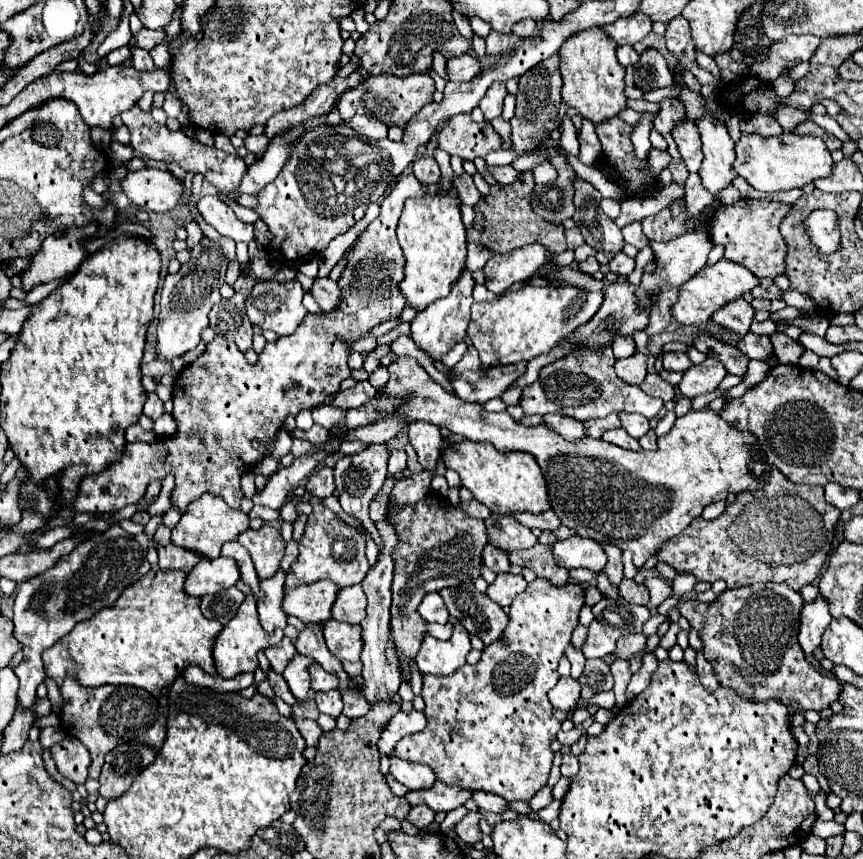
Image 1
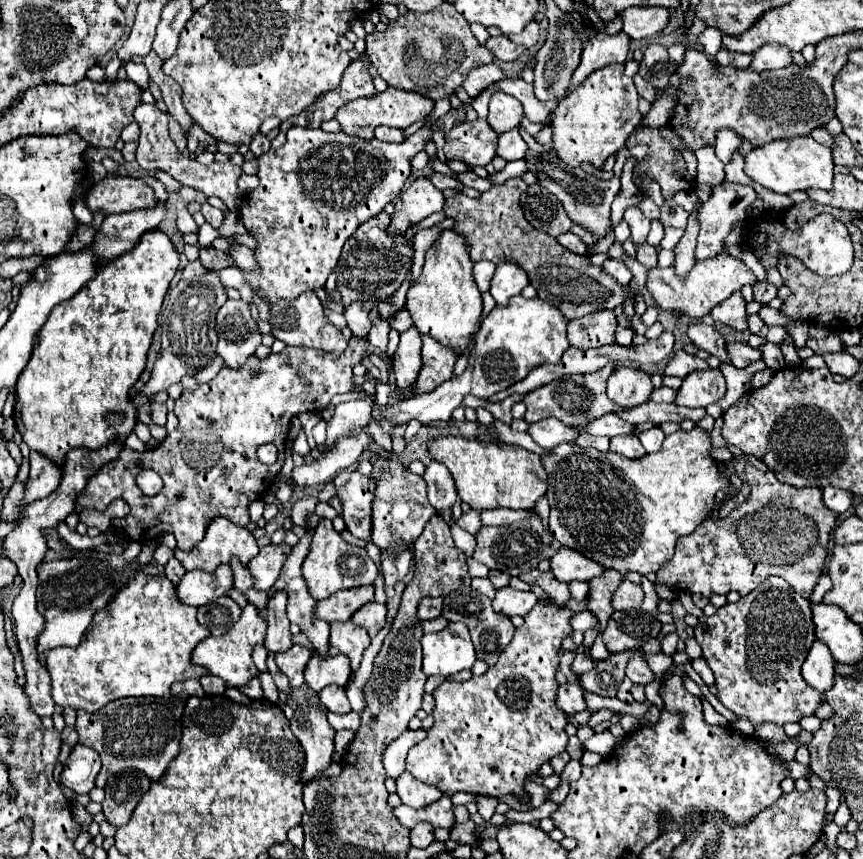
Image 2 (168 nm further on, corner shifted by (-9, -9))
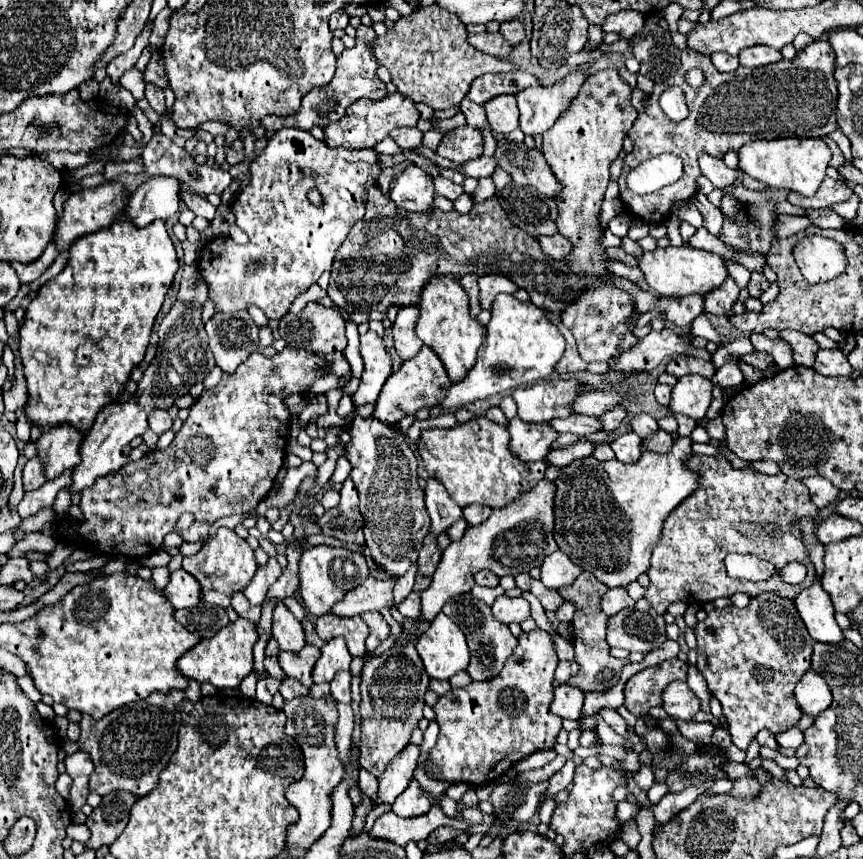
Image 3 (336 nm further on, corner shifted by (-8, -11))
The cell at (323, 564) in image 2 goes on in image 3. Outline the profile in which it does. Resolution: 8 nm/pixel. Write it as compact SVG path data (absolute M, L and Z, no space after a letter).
M317 545L307 549L299 559L299 597L307 613L321 617L345 597L347 591L355 589L369 575L365 557L361 553L351 553L345 547Z

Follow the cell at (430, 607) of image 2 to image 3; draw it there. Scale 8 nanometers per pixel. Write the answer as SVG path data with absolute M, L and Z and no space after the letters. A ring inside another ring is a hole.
M411 591L411 595L407 595L399 605L397 605L397 611L403 615L403 617L411 617L411 619L417 619L419 613L421 613L421 603L419 603L419 593ZM415 595L415 597L413 597ZM413 601L415 601L415 607L413 607Z

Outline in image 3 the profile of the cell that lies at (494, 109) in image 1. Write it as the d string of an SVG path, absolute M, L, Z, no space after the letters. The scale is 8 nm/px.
M499 95L485 105L487 121L495 133L511 133L519 127L519 109L513 95Z

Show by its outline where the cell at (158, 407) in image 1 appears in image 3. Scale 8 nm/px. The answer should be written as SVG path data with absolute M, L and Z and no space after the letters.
M163 409L151 411L151 415L149 415L149 429L151 431L155 431L157 435L161 435L161 433L169 431L171 425L173 425L173 419L171 419L171 415L167 411L163 411Z

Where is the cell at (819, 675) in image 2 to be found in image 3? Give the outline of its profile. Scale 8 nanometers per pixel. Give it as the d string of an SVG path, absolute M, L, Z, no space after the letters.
M807 671L807 675L803 675L803 679L795 687L795 701L803 715L817 717L831 705L831 691L825 679L815 675L813 671Z

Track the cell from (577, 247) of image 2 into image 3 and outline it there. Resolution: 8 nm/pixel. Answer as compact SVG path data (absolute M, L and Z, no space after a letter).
M555 233L555 235L551 235L551 237L539 237L539 245L541 245L543 253L549 255L551 259L563 259L563 257L571 251L571 247L573 247L573 245L571 245L563 235L559 235L559 233Z

